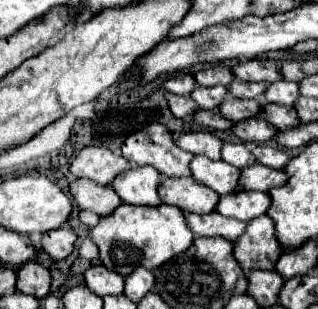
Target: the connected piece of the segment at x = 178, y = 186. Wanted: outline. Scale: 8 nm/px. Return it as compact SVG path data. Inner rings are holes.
M163 177L159 187L161 201L165 205L177 205L189 213L211 213L219 195L197 183L193 177Z

